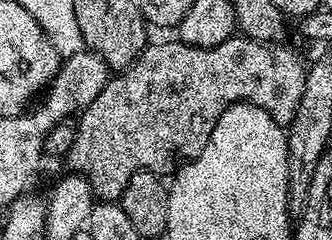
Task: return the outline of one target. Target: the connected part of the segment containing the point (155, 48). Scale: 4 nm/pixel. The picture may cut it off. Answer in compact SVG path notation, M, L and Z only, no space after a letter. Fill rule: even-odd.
M236 35L225 43L217 43L217 47L204 49L178 39L148 44L137 60L128 69L116 72L101 95L78 114L75 138L65 156L66 168L85 178L99 201L118 202L125 183L129 183L135 173L163 175L167 161L174 157L176 162L186 163L201 155L205 143L209 143L209 135L213 135L213 127L217 127L217 119L237 101L260 105L278 125L290 126L297 103L301 103L301 91L305 91L308 66L285 46L253 41L246 35Z

